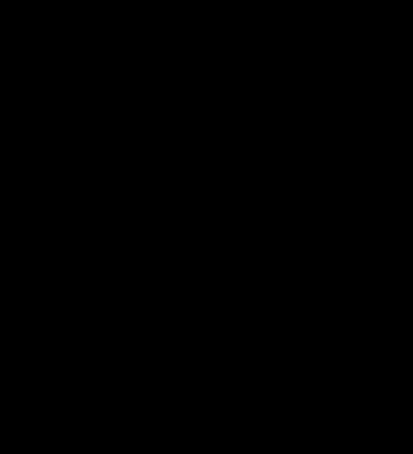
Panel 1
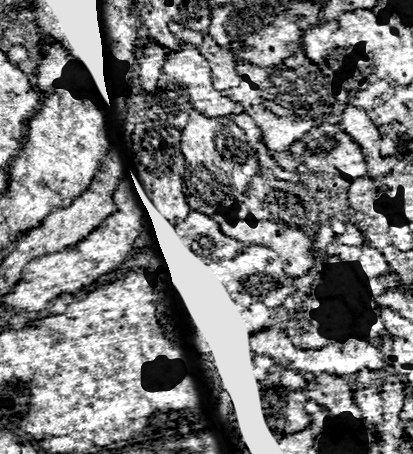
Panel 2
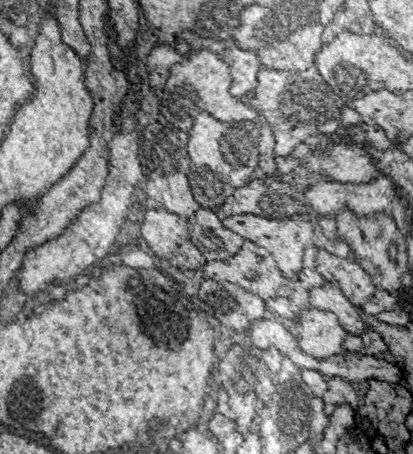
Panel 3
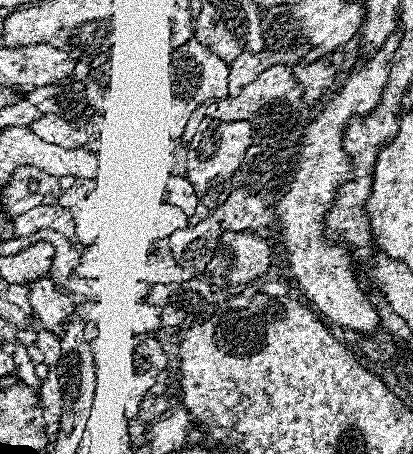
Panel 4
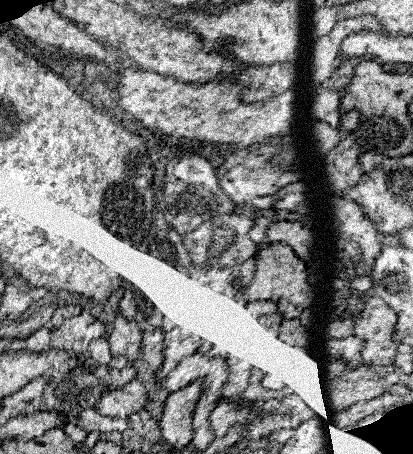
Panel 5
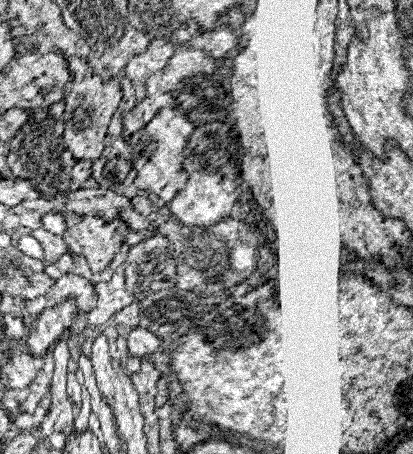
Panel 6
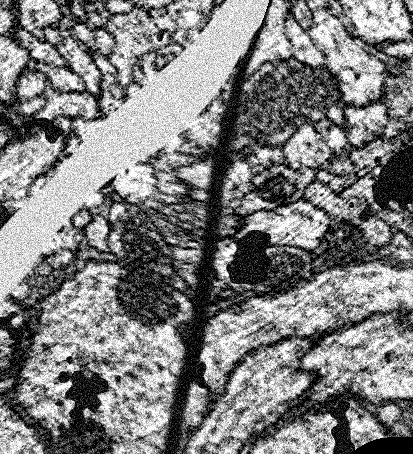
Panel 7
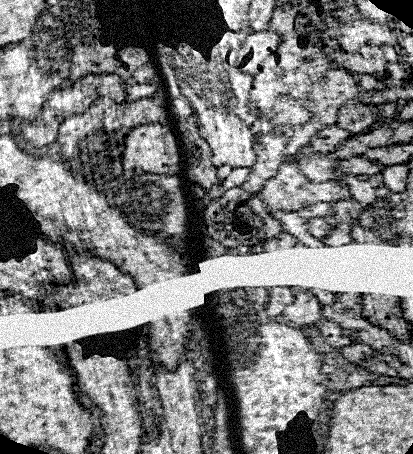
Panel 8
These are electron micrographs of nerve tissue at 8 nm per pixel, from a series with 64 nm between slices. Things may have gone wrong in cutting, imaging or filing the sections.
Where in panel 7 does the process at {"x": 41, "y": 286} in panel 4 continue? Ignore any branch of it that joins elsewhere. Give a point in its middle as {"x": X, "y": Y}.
{"x": 7, "y": 179}

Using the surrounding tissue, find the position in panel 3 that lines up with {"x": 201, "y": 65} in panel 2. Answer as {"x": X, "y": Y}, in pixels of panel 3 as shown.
{"x": 219, "y": 70}

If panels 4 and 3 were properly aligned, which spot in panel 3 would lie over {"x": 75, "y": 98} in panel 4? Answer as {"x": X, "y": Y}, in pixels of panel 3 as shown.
{"x": 344, "y": 133}

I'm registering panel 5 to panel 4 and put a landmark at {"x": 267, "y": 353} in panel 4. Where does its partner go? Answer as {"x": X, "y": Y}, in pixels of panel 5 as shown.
{"x": 102, "y": 191}

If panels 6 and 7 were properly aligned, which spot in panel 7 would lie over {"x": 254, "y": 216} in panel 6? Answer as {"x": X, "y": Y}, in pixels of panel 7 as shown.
{"x": 218, "y": 300}

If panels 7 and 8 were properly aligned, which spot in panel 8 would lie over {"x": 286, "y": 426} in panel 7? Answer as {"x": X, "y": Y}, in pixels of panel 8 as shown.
{"x": 65, "y": 382}

